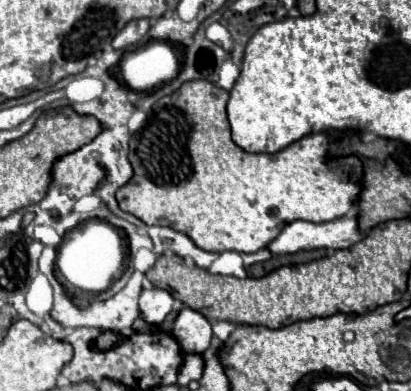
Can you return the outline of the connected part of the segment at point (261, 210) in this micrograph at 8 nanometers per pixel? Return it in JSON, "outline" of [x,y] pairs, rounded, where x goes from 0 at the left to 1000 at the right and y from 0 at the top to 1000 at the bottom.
{"outline":[[[482,202],[453,207],[428,238],[404,243],[370,269],[350,325],[316,355],[311,407],[326,448],[311,473],[297,473],[282,488],[282,514],[297,540],[331,550],[355,575],[418,581],[467,606],[496,642],[618,647],[647,632],[706,565],[740,560],[788,570],[861,529],[876,494],[871,458],[881,448],[881,422],[866,402],[793,412],[793,381],[818,355],[813,340],[754,340],[667,396],[599,391],[560,355],[550,263],[555,233]]]}

